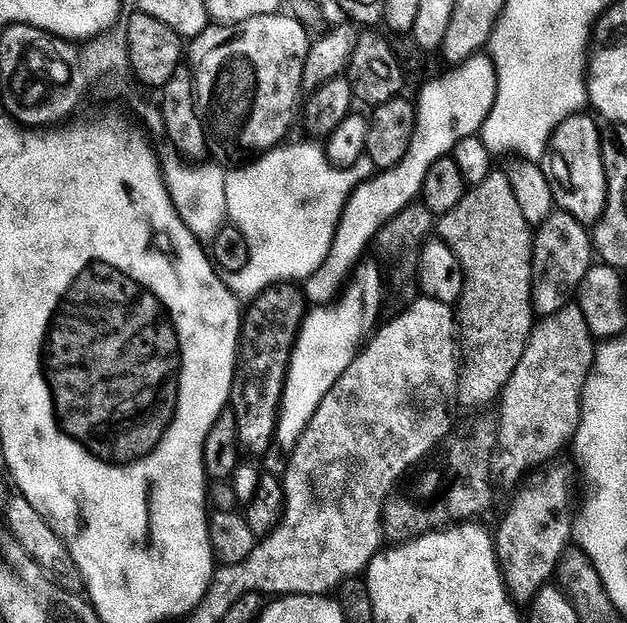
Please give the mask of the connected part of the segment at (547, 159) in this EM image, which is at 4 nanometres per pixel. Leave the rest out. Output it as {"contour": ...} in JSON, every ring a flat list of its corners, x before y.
{"contour":[[584,111,575,113,554,130,548,140,542,168,550,183,555,208,574,215,574,219,578,219,585,227,592,227,604,213,608,198,608,180,604,166,602,132,596,126,597,118,587,117,586,114]]}

